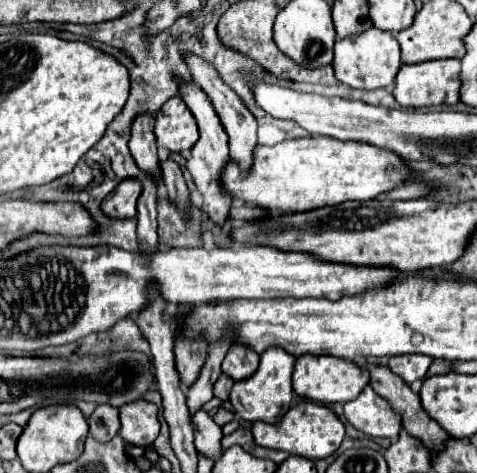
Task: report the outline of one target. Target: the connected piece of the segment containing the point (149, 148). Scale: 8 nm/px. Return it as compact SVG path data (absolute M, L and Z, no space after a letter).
M150 112L136 116L128 146L142 172L158 174L158 154L156 154L156 136L152 132L152 120L154 116Z

